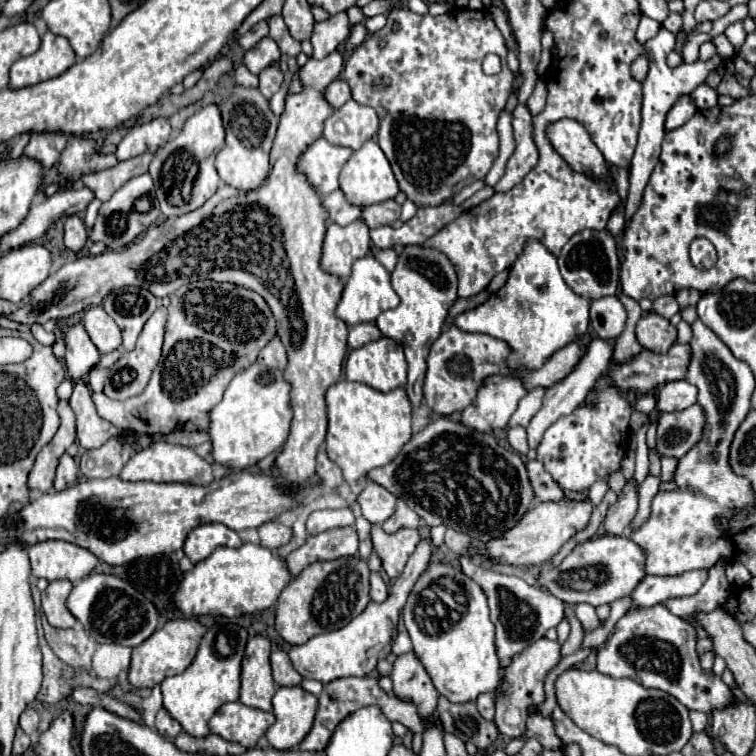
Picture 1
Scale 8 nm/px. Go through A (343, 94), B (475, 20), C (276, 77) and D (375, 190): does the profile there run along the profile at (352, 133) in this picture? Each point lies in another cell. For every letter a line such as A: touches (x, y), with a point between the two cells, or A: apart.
A: touches (343, 103)
B: touches (375, 112)
C: apart
D: touches (363, 143)

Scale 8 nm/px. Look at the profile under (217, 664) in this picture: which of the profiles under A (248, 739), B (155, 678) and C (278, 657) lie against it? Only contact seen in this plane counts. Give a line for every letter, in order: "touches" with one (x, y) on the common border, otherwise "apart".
A: touches (215, 712)
B: touches (191, 661)
C: apart

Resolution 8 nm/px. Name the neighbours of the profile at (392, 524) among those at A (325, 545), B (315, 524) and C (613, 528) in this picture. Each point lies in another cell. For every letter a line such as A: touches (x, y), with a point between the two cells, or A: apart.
A: apart
B: apart
C: apart

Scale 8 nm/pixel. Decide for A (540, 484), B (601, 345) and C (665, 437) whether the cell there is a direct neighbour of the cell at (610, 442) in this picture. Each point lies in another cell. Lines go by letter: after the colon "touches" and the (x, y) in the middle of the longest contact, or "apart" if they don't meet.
A: touches (550, 474)
B: touches (557, 419)
C: apart

